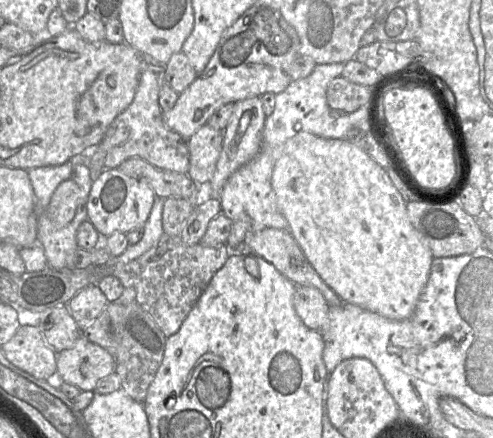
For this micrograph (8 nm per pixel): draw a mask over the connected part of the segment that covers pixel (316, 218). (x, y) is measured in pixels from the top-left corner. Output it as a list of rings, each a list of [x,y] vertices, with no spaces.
[[[299,132],[283,144],[282,154],[274,164],[271,184],[278,210],[289,223],[290,233],[297,241],[309,263],[343,303],[357,305],[392,320],[405,320],[411,317],[427,284],[434,257],[422,236],[411,224],[406,209],[407,202],[395,188],[384,168],[362,149],[345,139],[328,139],[308,132]]]

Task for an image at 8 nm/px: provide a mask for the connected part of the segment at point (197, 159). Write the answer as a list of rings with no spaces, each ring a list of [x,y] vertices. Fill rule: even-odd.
[[[208,124],[201,126],[189,139],[188,176],[197,184],[210,183],[223,145],[223,131]]]

